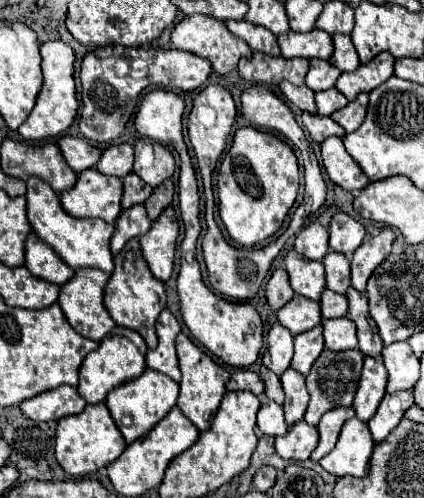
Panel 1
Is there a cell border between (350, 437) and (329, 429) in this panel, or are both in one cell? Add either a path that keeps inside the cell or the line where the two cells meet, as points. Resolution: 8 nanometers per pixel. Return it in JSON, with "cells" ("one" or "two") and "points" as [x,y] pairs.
{"cells":"two","points":[[318,462],[335,449],[345,422],[349,418],[356,417]]}

